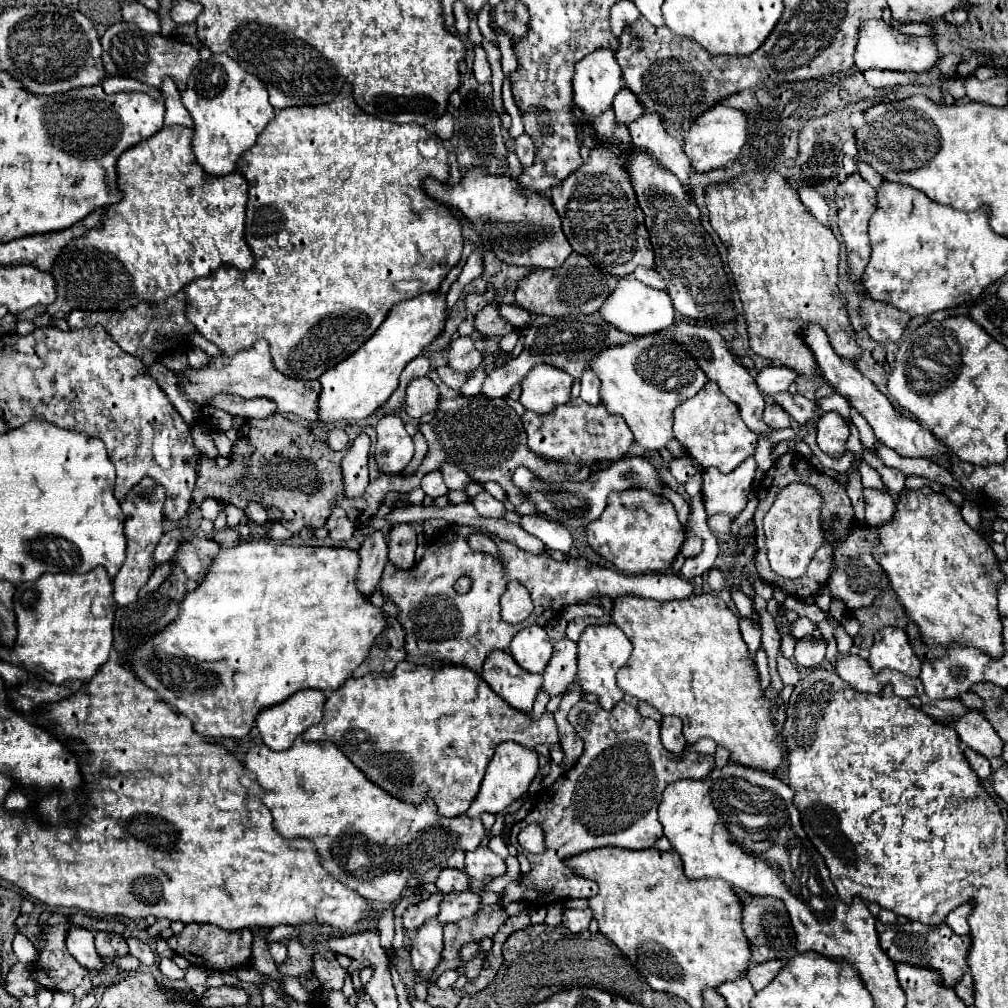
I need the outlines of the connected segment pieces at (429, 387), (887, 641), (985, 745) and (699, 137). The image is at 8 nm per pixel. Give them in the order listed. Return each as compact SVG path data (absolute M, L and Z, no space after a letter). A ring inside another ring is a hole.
M415 378L407 386L407 396L405 396L405 412L411 418L421 418L423 414L435 412L439 406L439 388L427 378Z
M883 628L875 634L875 642L871 646L869 664L875 672L883 668L899 670L911 678L917 678L921 672L921 662L909 646L909 636L903 628Z
M969 710L967 714L961 716L961 720L953 722L953 726L955 726L961 742L965 742L969 748L977 750L979 754L983 754L989 760L1001 758L1003 740L993 730L993 726L989 726L983 712Z
M717 104L705 114L701 114L701 118L697 118L697 122L693 122L691 128L683 132L683 138L685 138L683 150L687 158L693 162L693 168L697 172L725 168L729 162L737 158L743 144L747 142L747 116L737 108Z

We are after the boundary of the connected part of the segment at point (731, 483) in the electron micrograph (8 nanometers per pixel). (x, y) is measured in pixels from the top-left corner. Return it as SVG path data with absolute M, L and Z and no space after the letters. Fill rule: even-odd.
M747 458L729 474L721 474L717 468L705 468L701 494L707 514L727 514L735 522L747 506L755 468L755 458Z

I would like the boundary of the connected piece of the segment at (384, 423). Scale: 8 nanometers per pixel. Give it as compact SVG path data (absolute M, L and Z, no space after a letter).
M387 414L377 422L375 460L385 474L399 474L413 458L413 440L399 416Z

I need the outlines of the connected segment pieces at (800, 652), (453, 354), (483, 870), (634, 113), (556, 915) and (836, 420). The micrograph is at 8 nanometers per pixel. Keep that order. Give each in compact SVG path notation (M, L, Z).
M825 638L799 639L795 646L795 662L803 668L817 668L825 660L825 650L827 650L825 646L827 646Z
M459 336L451 342L447 366L455 372L473 372L483 362L483 356L475 350L471 336Z
M479 846L473 852L465 852L465 872L469 878L483 882L503 876L507 872L507 864L489 848Z
M625 88L613 100L613 110L617 116L617 124L623 124L623 126L629 126L633 120L637 120L643 114L643 106L637 102L633 92Z
M561 901L551 903L547 905L547 915L544 920L544 924L547 926L558 926L561 924L562 915L564 911L564 905Z
M825 412L817 422L817 446L831 458L841 458L847 448L849 426L839 412Z

